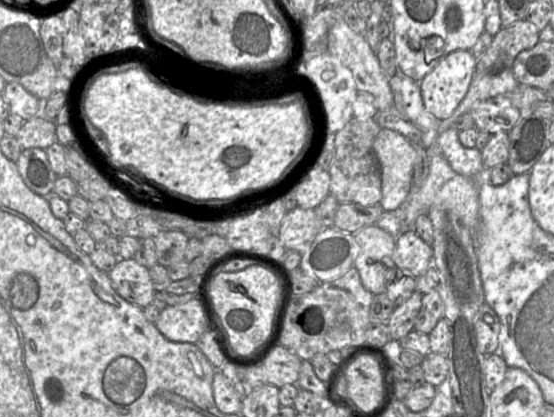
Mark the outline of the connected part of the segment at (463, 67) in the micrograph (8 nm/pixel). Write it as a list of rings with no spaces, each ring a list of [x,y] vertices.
[[[457,50],[446,55],[419,82],[426,110],[439,120],[450,118],[467,94],[476,62],[470,50]]]

